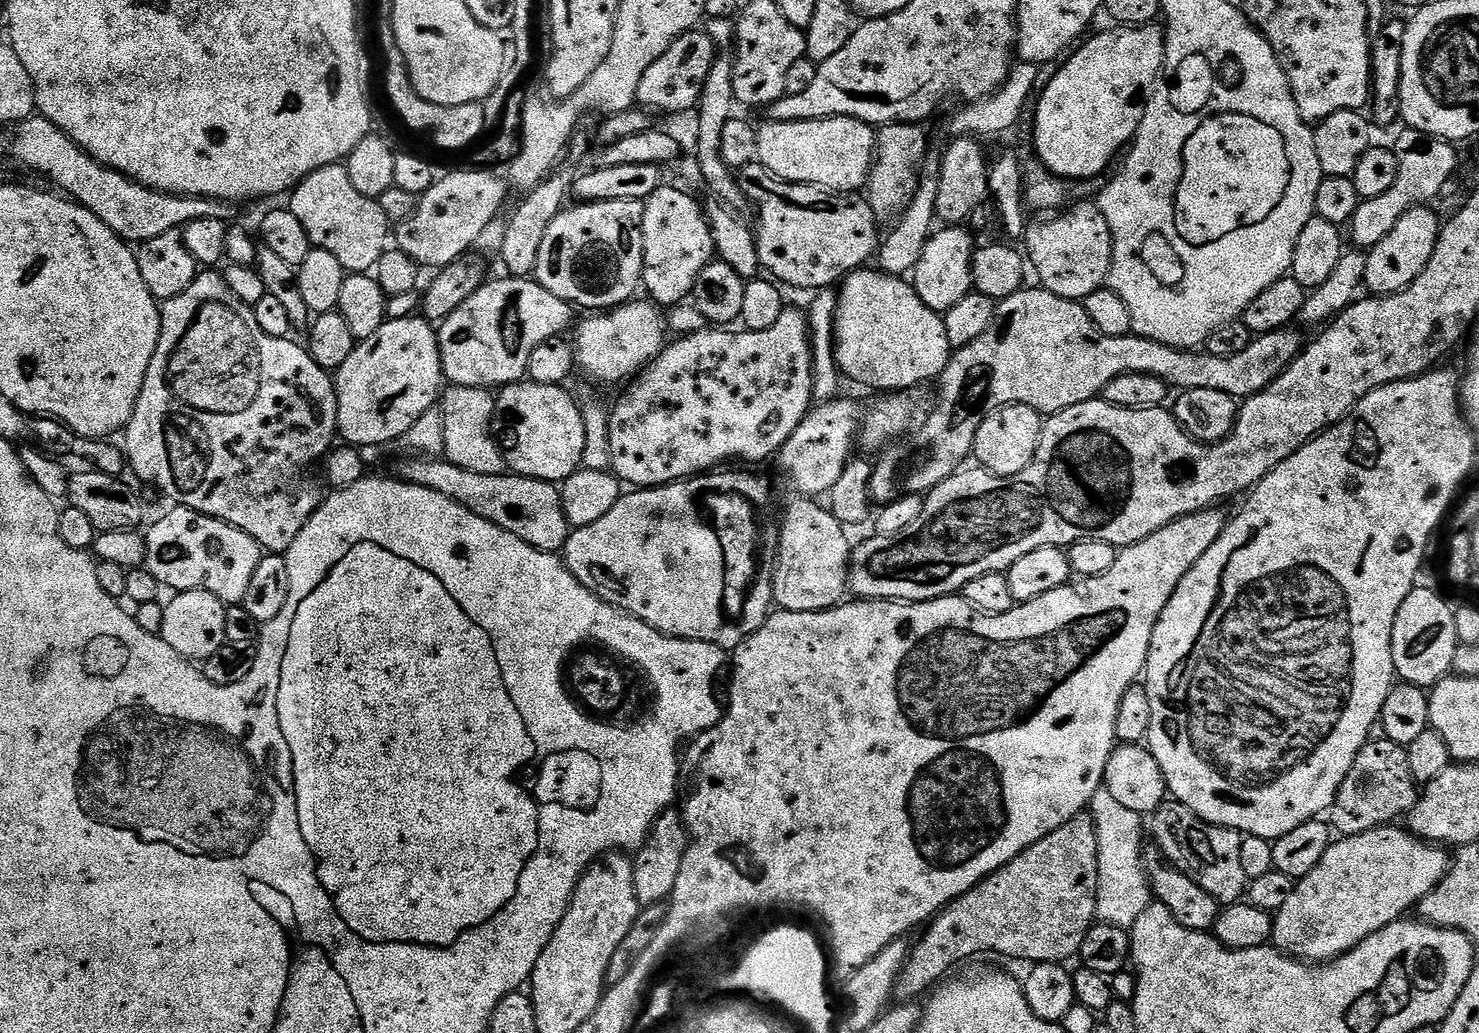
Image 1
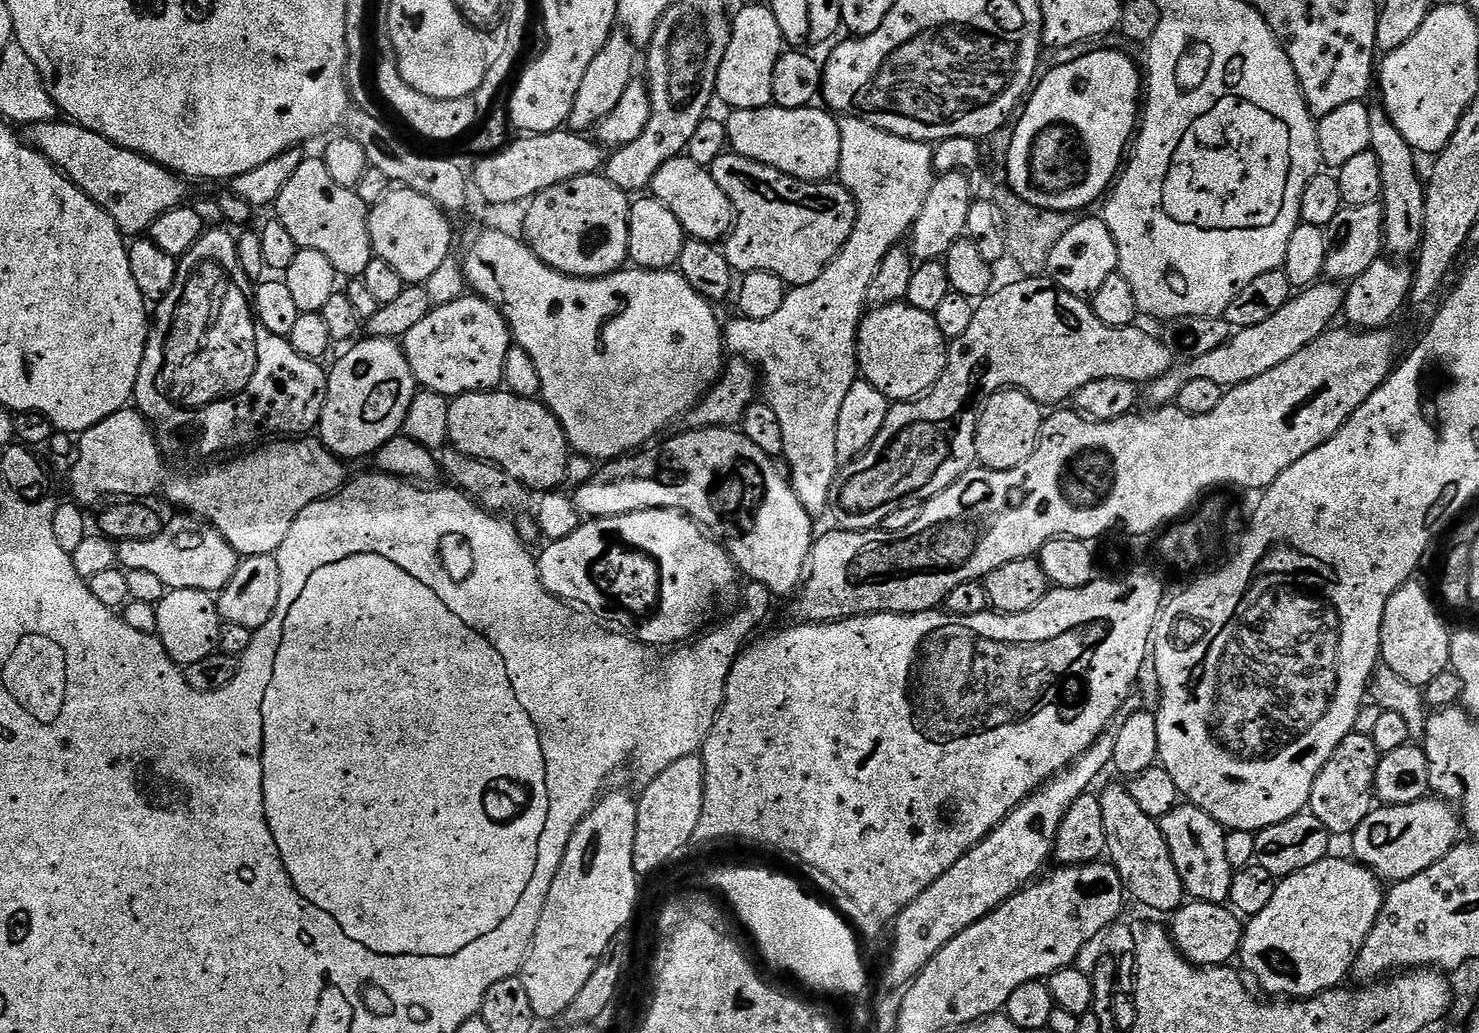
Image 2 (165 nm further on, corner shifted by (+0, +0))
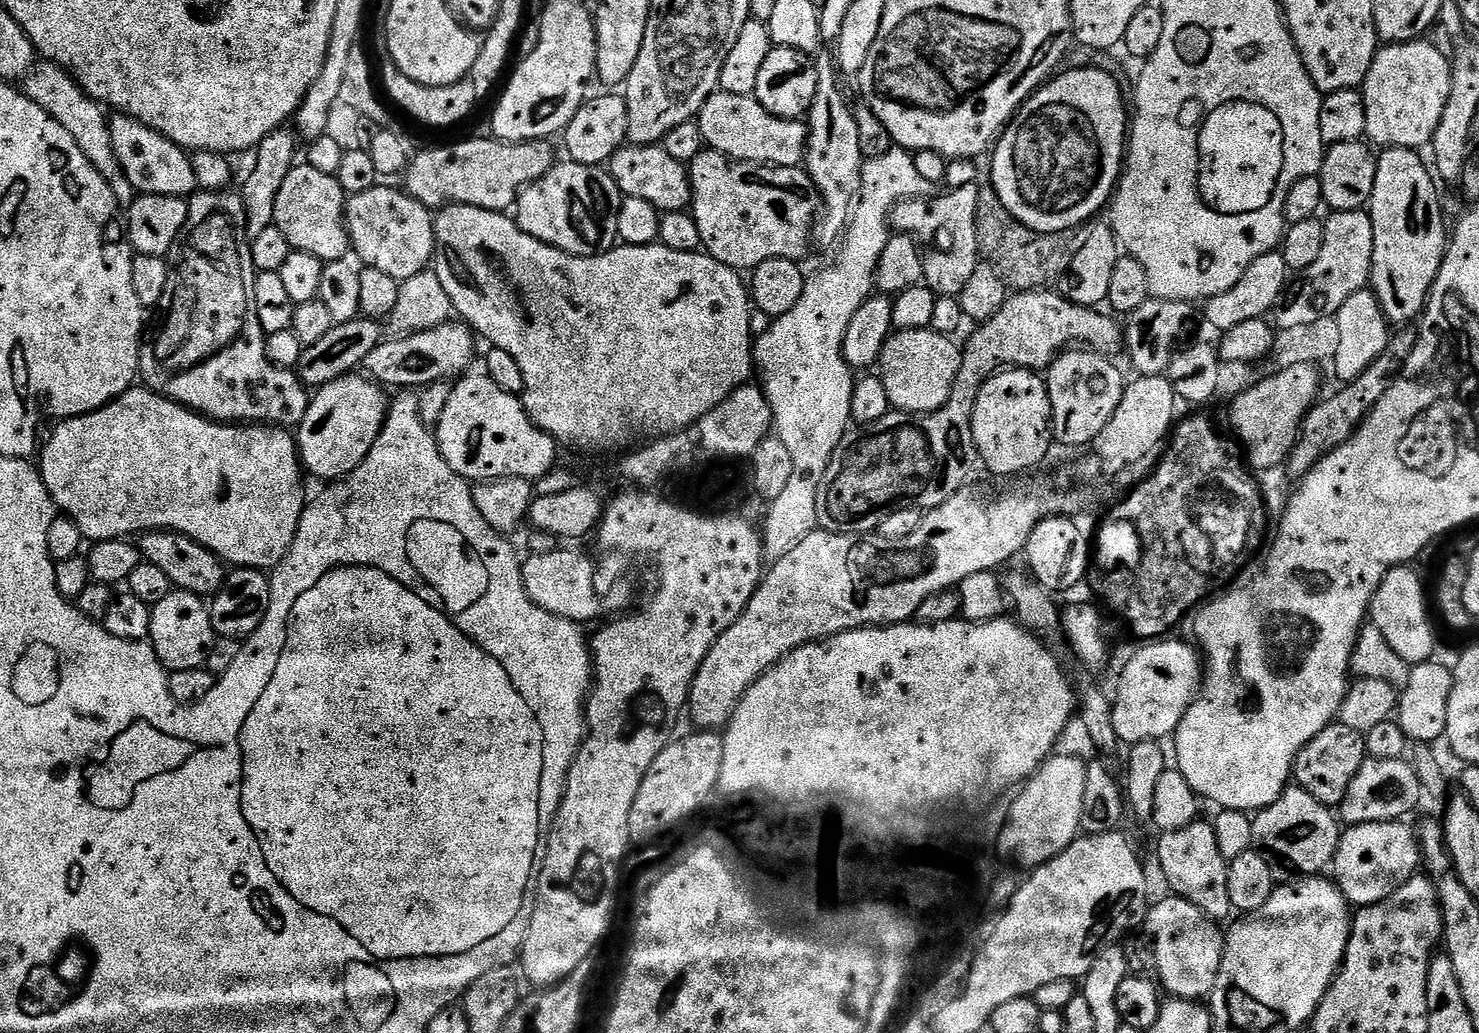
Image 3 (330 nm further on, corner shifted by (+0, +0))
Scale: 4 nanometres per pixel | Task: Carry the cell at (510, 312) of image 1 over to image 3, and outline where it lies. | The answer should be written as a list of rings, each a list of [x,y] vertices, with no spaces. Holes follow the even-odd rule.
[[[463,322],[439,324],[430,330],[397,335],[396,340],[381,339],[362,365],[369,380],[376,381],[385,389],[423,390],[439,380],[455,381],[469,371],[476,356],[477,337],[471,327]]]

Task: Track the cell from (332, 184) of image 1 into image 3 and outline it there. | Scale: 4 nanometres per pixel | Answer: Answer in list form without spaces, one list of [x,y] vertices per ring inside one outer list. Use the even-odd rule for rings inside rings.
[[[300,162],[290,170],[290,174],[286,174],[286,182],[282,182],[282,190],[278,190],[278,202],[274,202],[274,227],[286,234],[286,242],[290,242],[290,246],[297,252],[314,254],[325,262],[341,260],[350,252],[348,225],[344,222],[345,207],[346,194],[335,176],[322,174],[322,170],[314,170],[314,166]]]

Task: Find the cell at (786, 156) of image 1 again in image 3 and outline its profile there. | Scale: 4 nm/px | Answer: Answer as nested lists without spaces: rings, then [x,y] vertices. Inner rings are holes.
[[[719,90],[702,106],[698,117],[702,138],[709,149],[746,164],[774,168],[803,165],[808,150],[808,125],[803,119],[783,120],[770,114],[756,101],[755,95],[743,96]]]

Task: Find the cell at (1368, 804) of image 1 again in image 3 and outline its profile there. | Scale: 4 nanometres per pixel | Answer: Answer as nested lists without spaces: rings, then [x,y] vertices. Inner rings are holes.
[[[1334,722],[1326,726],[1326,730],[1318,734],[1318,738],[1302,746],[1296,759],[1294,780],[1302,790],[1306,790],[1306,794],[1318,798],[1318,802],[1322,802],[1327,808],[1336,810],[1346,798],[1346,790],[1350,790],[1350,782],[1354,782],[1354,774],[1358,774],[1367,759],[1369,755],[1364,733],[1352,730],[1341,722]]]

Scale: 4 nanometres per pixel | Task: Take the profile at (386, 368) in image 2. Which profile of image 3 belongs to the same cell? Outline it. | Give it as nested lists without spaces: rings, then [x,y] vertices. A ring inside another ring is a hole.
[[[349,374],[315,389],[306,414],[294,432],[303,471],[309,477],[317,476],[318,479],[324,480],[323,482],[335,482],[348,477],[366,458],[366,454],[370,454],[378,434],[384,429],[389,407],[389,393],[364,374]]]

